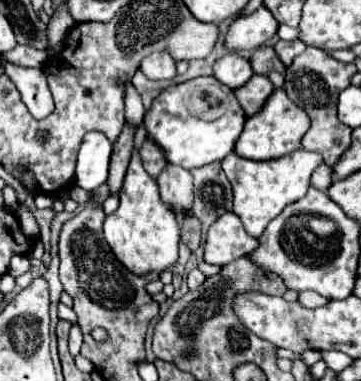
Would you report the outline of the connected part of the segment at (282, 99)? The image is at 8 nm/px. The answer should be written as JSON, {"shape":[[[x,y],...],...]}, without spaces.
{"shape":[[[275,90],[271,100],[267,100],[267,106],[263,106],[263,110],[255,118],[247,118],[247,126],[245,126],[243,134],[239,136],[239,142],[235,144],[235,152],[249,160],[281,158],[281,156],[291,154],[301,148],[301,138],[305,136],[307,130],[309,130],[307,112],[303,112],[303,108],[295,106],[287,98],[287,94],[283,94],[283,90]]]}

